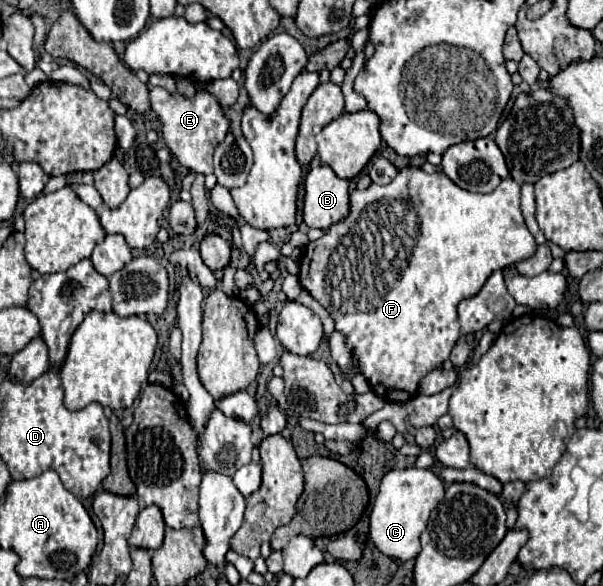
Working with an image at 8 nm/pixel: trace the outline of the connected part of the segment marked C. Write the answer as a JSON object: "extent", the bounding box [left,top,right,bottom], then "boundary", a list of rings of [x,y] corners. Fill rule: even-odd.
{"extent":[370,469,444,561],"boundary":[[[392,469],[382,477],[380,493],[370,513],[370,537],[374,545],[388,557],[408,561],[420,553],[420,535],[428,525],[428,517],[444,497],[442,479],[430,469]]]}

